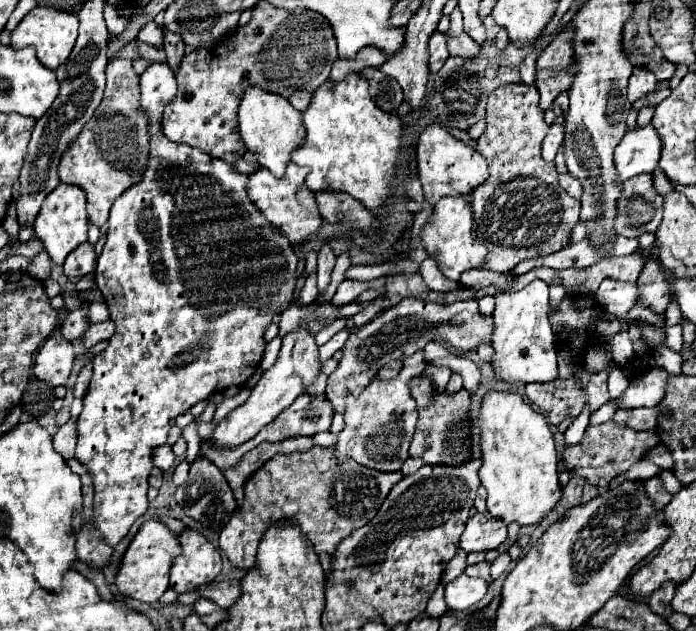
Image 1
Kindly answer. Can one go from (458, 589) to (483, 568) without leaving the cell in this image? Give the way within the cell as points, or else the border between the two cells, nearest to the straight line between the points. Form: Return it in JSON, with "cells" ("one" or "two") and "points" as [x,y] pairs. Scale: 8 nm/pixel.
{"cells":"two","points":[[464,574],[469,575],[473,578],[480,578],[481,580],[484,580],[487,584],[489,584]]}

